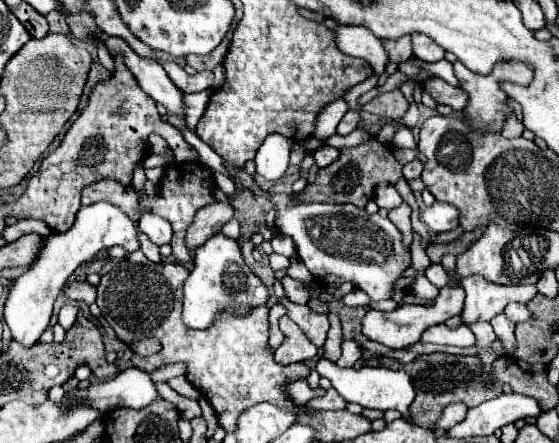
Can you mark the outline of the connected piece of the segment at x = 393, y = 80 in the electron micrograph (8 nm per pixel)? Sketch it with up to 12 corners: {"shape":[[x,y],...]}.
{"shape":[[398,70],[389,76],[384,85],[379,86],[379,92],[389,92],[399,88],[411,77]]}

